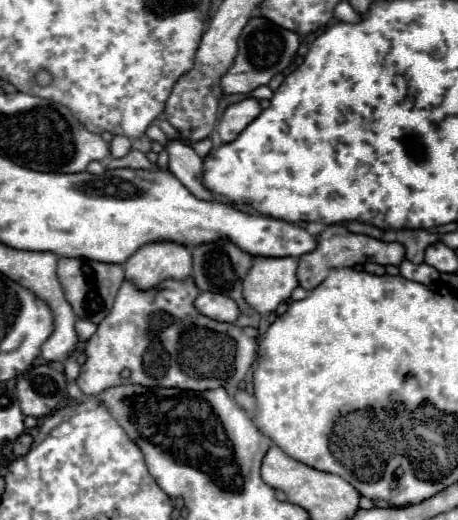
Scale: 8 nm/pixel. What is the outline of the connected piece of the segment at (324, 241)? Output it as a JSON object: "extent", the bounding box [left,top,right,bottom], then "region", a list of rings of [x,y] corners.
{"extent":[298,224,406,290],"region":[[[332,224],[318,236],[318,248],[314,252],[300,256],[298,282],[304,290],[314,290],[328,276],[328,272],[332,268],[346,268],[346,266],[366,264],[366,262],[378,262],[382,266],[388,266],[388,264],[398,266],[404,260],[404,254],[406,254],[406,250],[398,242],[382,242],[372,236],[354,234],[354,232],[346,230],[342,224]]]}

